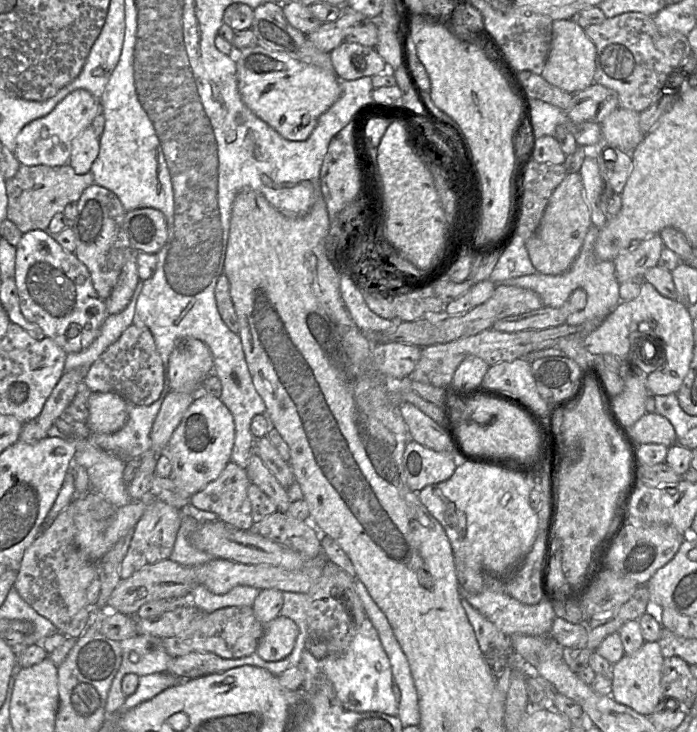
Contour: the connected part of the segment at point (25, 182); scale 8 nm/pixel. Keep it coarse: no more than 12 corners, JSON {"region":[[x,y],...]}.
{"region":[[26,166],[6,180],[6,219],[23,233],[94,184],[92,173]]}

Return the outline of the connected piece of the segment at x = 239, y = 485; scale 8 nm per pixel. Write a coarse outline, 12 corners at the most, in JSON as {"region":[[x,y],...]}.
{"region":[[230,461],[190,497],[241,530],[253,530],[246,469]]}

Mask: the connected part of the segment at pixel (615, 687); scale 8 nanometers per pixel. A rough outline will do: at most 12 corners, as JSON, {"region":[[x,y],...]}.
{"region":[[657,642],[612,665],[612,698],[650,716],[664,700]]}

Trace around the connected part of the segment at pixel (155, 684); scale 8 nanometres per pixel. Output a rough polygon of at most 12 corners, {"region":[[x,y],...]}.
{"region":[[170,673],[139,678],[137,690],[124,709],[153,699],[164,690],[188,681]]}

